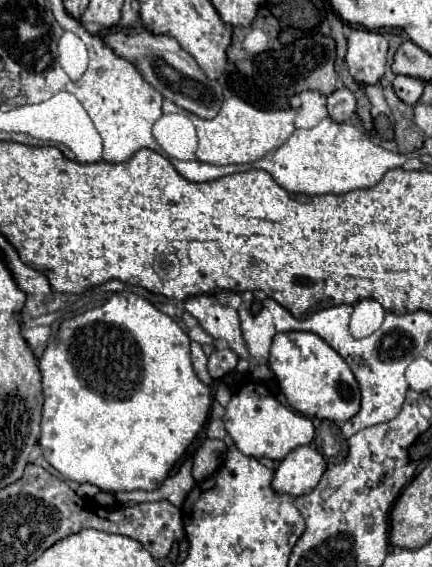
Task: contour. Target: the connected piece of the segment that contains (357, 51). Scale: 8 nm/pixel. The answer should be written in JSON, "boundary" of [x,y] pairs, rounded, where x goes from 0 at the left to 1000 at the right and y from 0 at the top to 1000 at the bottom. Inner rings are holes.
{"boundary":[[[819,49],[806,63],[801,113],[815,134],[833,145],[866,148],[889,134],[898,71],[863,53]]]}

